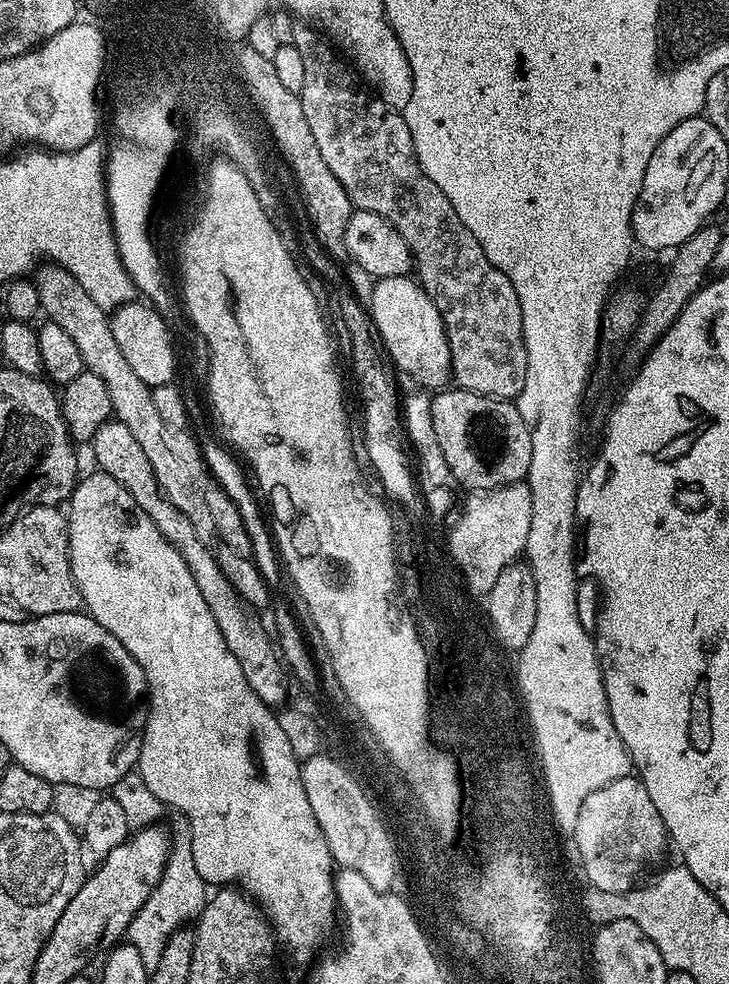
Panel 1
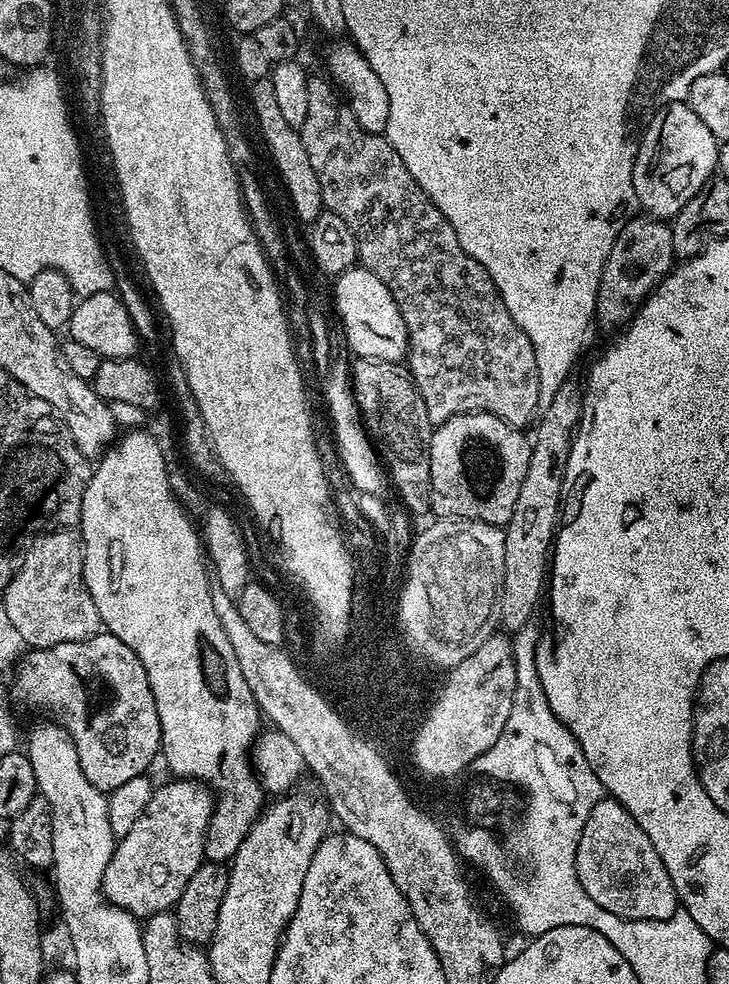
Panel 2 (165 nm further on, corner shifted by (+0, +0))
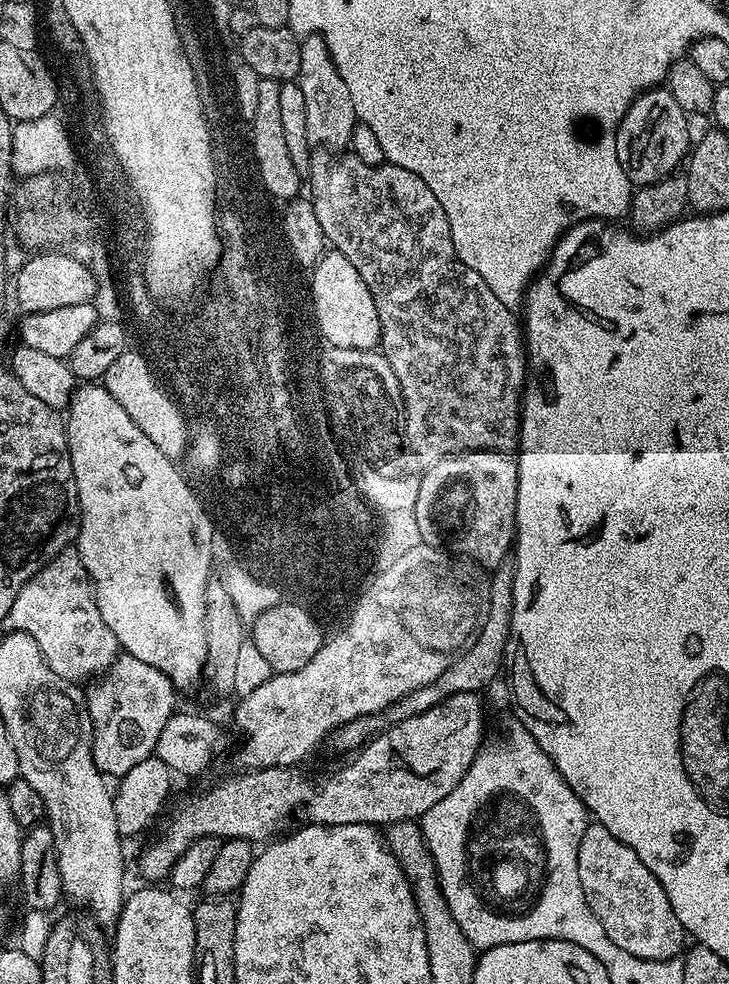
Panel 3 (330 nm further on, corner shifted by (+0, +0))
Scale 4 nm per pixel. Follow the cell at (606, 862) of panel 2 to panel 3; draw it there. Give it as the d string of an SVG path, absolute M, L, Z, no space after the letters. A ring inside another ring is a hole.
M589 823L586 834L582 834L582 846L578 846L578 863L584 889L588 891L588 899L591 901L590 910L601 922L613 944L640 960L674 960L685 951L686 933L682 922L678 922L678 914L674 914L674 906L670 906L670 898L666 898L666 890L662 890L662 882L650 874L646 862L638 858L630 845L614 838L606 826Z

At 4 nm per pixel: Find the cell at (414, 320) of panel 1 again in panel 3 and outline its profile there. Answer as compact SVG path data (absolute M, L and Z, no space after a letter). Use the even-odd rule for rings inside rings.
M332 250L317 261L310 275L312 275L310 308L314 313L315 327L328 339L327 343L333 348L375 349L380 342L378 310L358 270L350 266L350 262L341 252Z

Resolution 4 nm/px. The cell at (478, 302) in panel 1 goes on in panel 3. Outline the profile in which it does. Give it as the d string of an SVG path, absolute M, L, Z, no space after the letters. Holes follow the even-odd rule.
M316 150L311 153L306 173L306 184L312 187L310 199L314 206L314 212L318 216L319 225L324 231L325 241L335 251L342 255L358 270L362 282L366 282L366 290L374 298L374 306L378 310L378 322L380 323L379 351L384 353L386 362L390 362L390 370L394 370L394 378L398 378L400 397L404 400L402 409L402 427L404 439L408 441L408 447L421 461L435 462L443 456L454 456L458 452L506 452L509 454L517 451L520 443L520 398L524 394L524 382L528 378L528 354L526 341L522 331L521 321L513 309L508 308L482 282L470 266L466 266L458 258L454 250L454 242L450 238L450 222L446 218L446 210L442 210L442 202L434 198L434 193L418 174L410 174L410 170L402 170L397 164L367 164L362 158L351 154L333 154L328 150Z

